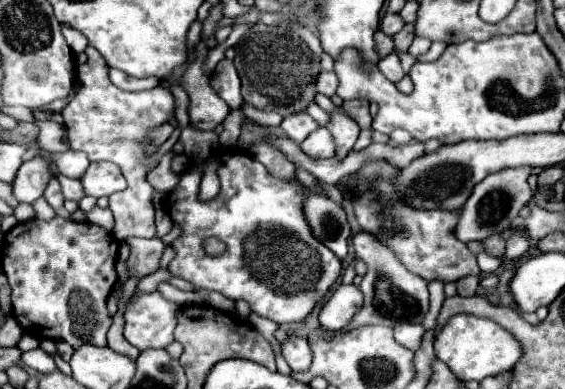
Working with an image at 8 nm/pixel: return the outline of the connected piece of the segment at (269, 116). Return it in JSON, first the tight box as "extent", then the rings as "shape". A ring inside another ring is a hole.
{"extent":[241,101,283,127],"shape":[[[245,101],[241,106],[245,117],[249,117],[249,119],[261,123],[261,125],[271,125],[271,127],[273,127],[273,125],[279,125],[279,121],[283,119],[283,117],[281,117],[279,113],[275,113],[275,111],[259,111],[259,109],[253,109],[253,107]]]}

